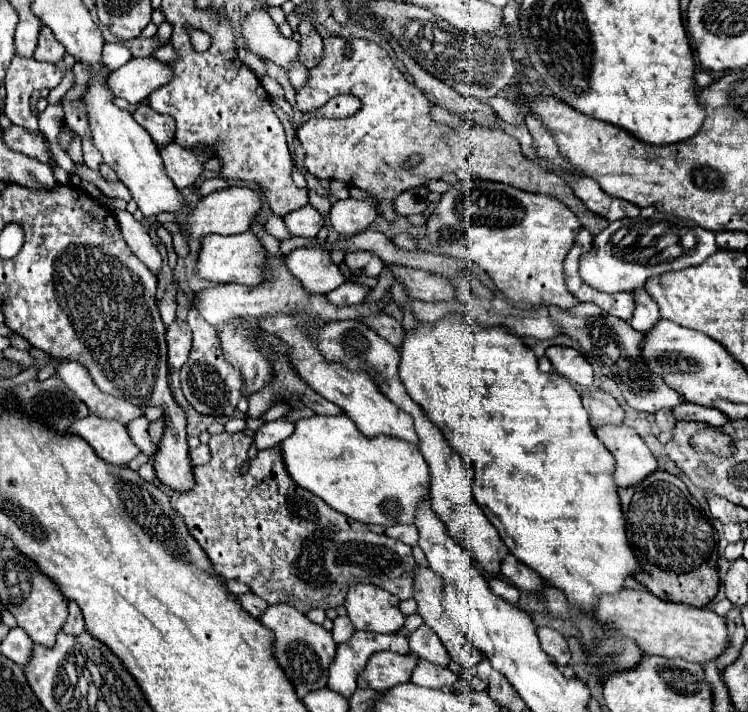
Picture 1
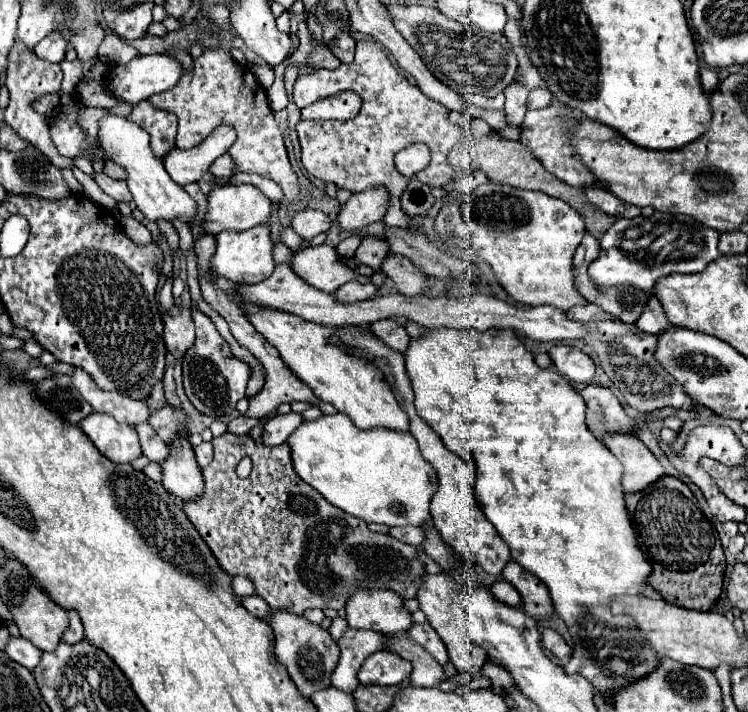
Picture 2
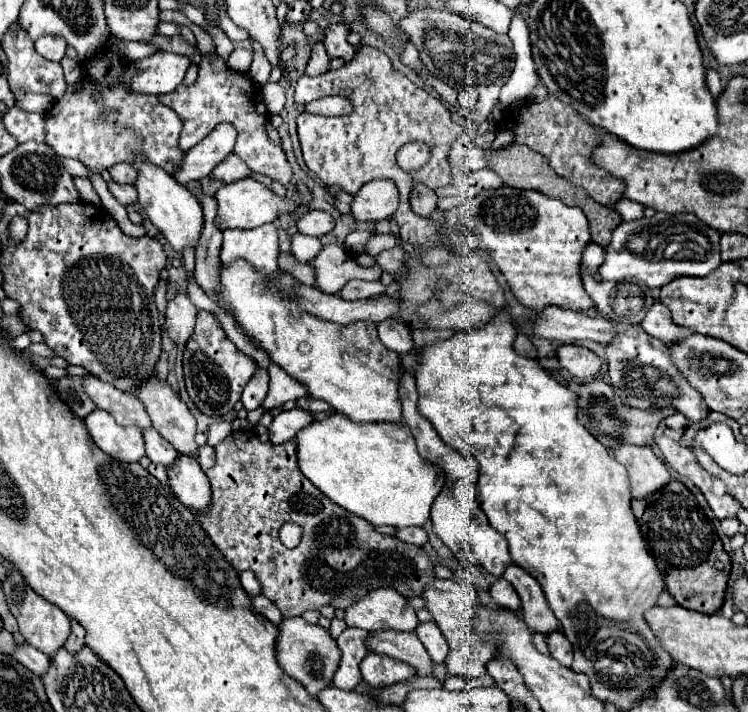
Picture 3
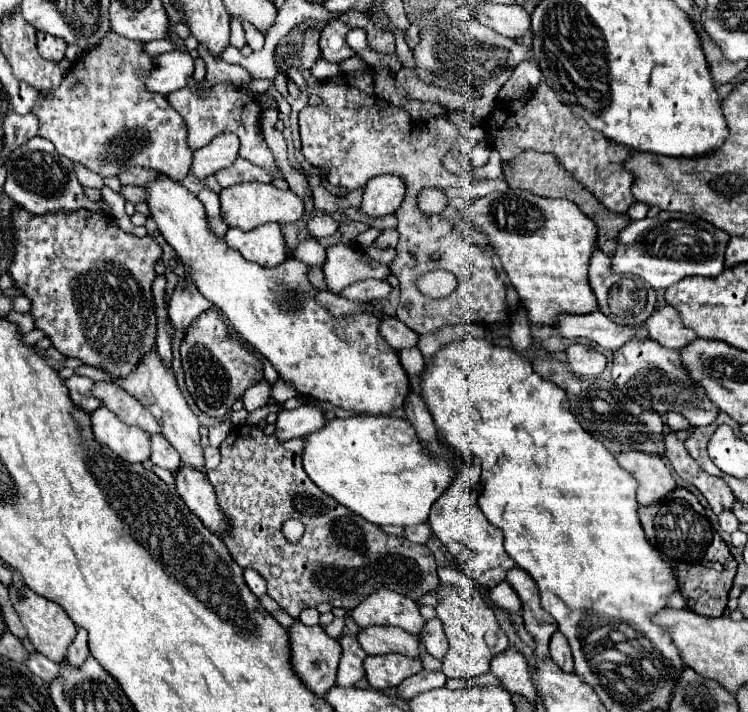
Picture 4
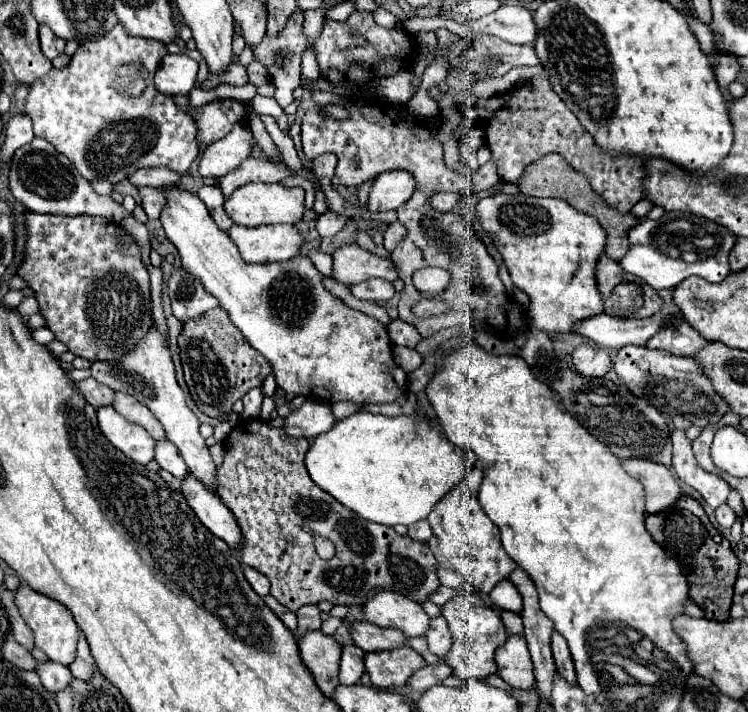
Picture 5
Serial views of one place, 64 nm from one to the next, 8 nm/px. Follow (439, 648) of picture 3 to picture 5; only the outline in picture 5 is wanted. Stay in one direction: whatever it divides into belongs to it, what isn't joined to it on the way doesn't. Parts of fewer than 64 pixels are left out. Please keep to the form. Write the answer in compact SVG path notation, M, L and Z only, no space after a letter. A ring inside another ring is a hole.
M444 616L430 620L426 640L428 640L430 652L434 652L438 658L444 658L448 654L448 650L452 646L452 634L450 634L450 628L448 628L448 622Z

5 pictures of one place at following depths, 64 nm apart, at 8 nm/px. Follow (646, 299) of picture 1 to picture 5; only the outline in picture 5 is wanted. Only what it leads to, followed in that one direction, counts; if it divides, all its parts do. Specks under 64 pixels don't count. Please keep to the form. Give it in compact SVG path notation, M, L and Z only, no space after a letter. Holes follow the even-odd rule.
M680 324L680 328L664 328L652 340L648 340L646 348L662 350L674 356L694 358L710 340L704 340L690 324Z

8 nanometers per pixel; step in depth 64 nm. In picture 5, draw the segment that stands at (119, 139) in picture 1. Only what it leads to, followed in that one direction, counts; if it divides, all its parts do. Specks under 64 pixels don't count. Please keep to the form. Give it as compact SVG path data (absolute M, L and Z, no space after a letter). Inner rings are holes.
M166 186L166 194L168 204L162 210L160 220L166 236L182 256L182 266L198 276L204 288L220 300L220 306L224 306L250 346L272 362L278 388L294 396L306 396L328 404L334 404L338 400L352 400L360 406L394 402L406 392L408 376L394 362L386 328L376 318L358 312L346 306L340 298L332 296L322 284L324 276L316 270L308 256L296 256L284 262L248 264L246 260L242 260L228 232L216 226L208 208L196 194L180 186Z

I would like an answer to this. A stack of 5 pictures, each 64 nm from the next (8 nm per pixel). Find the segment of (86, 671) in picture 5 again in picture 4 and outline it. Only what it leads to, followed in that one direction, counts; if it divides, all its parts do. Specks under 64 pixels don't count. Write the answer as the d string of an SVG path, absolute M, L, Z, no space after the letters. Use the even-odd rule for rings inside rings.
M78 628L78 638L72 642L72 648L68 652L68 664L72 664L72 668L80 668L84 664L84 658L88 658L90 650L88 650L88 638L86 638L86 630Z

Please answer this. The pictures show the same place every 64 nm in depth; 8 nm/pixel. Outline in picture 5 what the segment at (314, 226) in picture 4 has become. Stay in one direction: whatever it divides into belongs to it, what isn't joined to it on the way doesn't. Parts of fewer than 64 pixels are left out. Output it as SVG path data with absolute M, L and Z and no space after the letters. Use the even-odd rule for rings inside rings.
M326 210L322 216L318 216L316 230L320 232L320 236L334 236L334 234L338 234L346 226L348 220L350 218L346 214L338 214L338 212Z

